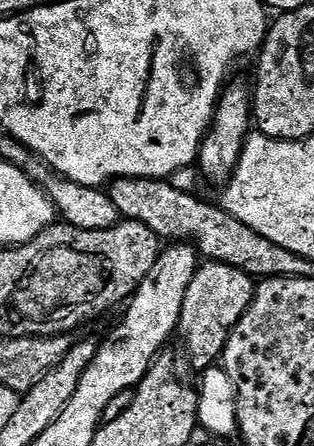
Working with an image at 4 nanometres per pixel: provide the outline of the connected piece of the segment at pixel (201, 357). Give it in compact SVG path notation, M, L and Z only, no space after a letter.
M207 261L195 270L193 283L189 283L189 291L185 291L177 330L178 340L183 340L183 349L193 368L206 371L222 358L231 328L255 298L255 286L256 282L245 271L219 261Z

